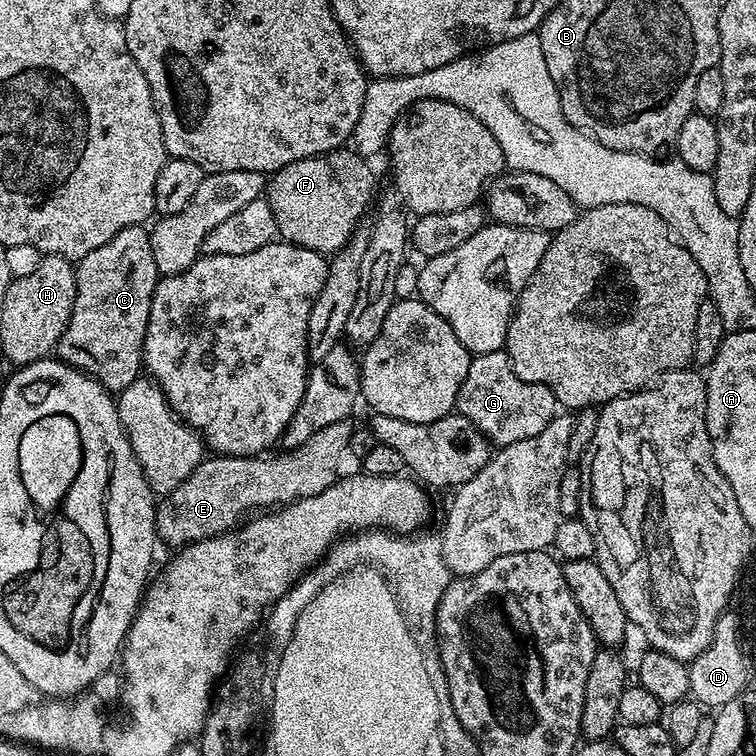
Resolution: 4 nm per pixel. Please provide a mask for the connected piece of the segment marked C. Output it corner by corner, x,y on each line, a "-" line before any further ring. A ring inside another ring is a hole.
135,224
126,226
126,230
118,230
106,246
98,246
98,250
90,250
75,265
76,297
74,310
70,314
70,322
56,344
55,355
64,363
93,376
103,388
113,394
119,394
130,386
130,382
141,379
144,368
144,339
146,326
150,322
150,306
152,295
156,289
156,281
161,279
160,272
154,266
154,254
150,251
149,229

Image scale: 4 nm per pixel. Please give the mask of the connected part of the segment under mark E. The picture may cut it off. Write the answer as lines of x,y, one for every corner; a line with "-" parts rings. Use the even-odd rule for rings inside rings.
351,419
333,422
332,425
318,430
318,434
310,434
302,446
281,451
282,454
261,454
258,456
221,456
209,455
197,466
194,474
186,478
170,495
163,497
156,505
156,535
161,545
169,544
172,550
179,550
185,544
193,544
195,540
205,540
211,536
221,536
237,527
249,514
261,510
275,510
285,504
293,504
296,500
310,498
314,494
322,494
341,475
340,463
349,455
348,443
354,431

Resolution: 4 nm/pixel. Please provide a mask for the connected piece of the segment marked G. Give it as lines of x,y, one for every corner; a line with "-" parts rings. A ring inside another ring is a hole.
501,350
473,355
470,370
466,370
466,382
462,382
458,390
455,411
469,420
493,445
503,446
542,434
558,414
558,405
546,386
522,382
522,378
514,374
514,366
510,366
507,351

